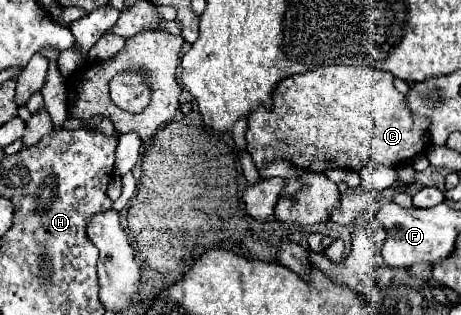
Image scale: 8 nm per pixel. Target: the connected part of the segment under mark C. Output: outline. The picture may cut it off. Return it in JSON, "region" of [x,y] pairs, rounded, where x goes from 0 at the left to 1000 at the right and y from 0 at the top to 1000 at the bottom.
{"region":[[[696,210],[605,260],[592,292],[592,343],[557,343],[540,368],[536,483],[557,540],[570,540],[601,502],[670,546],[709,546],[718,533],[783,540],[805,514],[866,533],[926,483],[935,451],[931,394],[931,375],[892,356],[879,305],[852,273],[852,241],[844,229],[792,210]]]}

